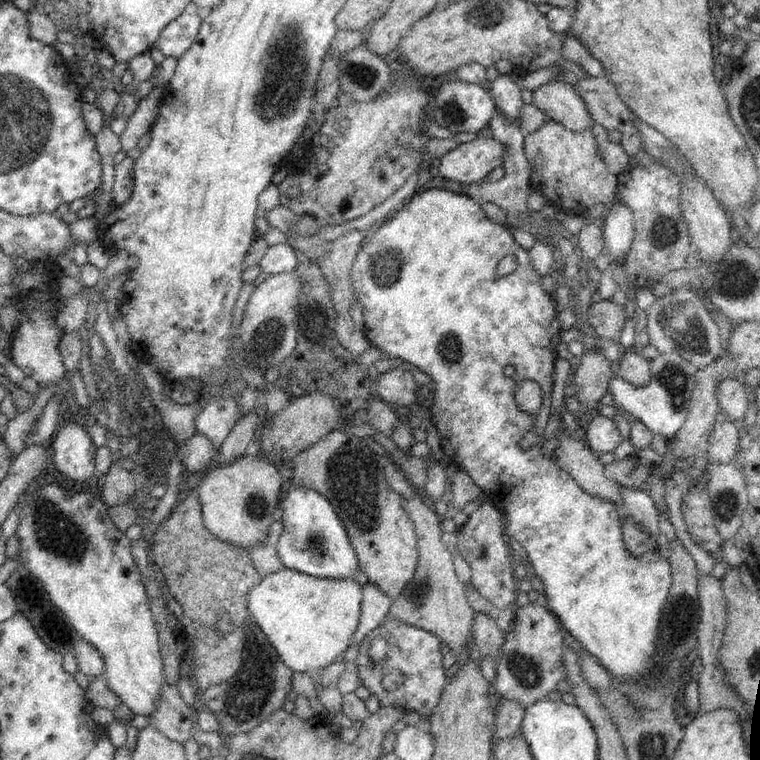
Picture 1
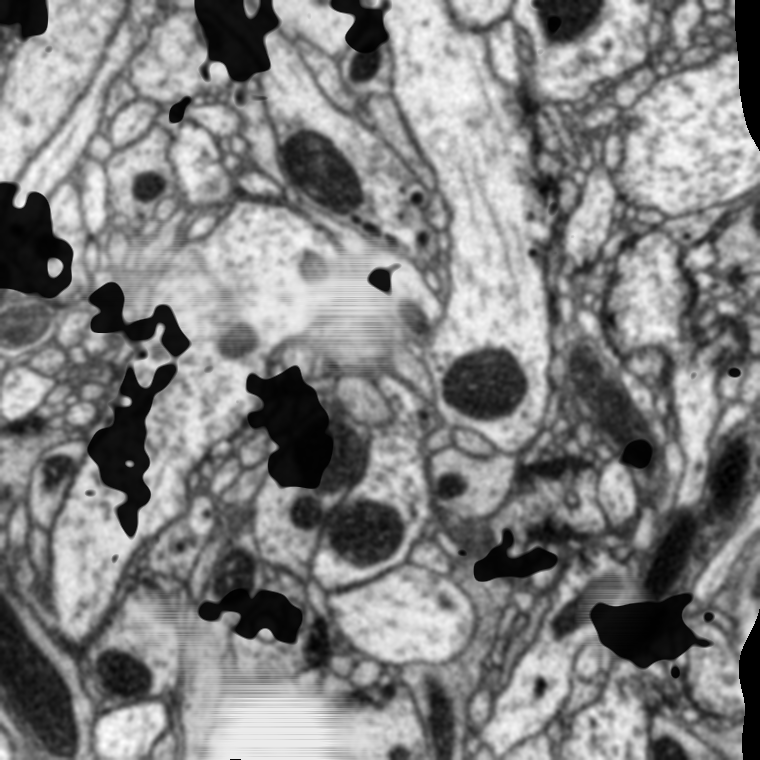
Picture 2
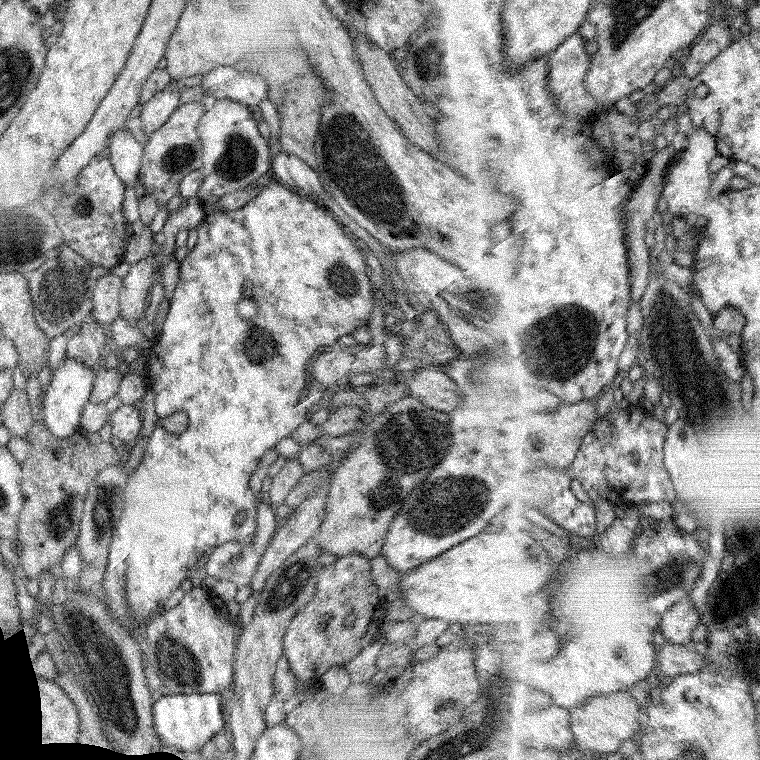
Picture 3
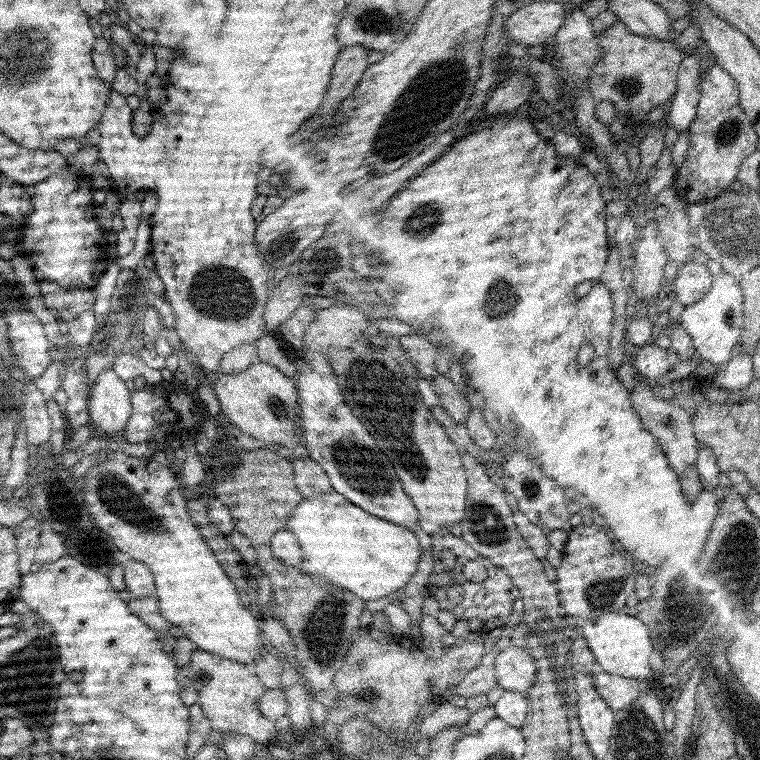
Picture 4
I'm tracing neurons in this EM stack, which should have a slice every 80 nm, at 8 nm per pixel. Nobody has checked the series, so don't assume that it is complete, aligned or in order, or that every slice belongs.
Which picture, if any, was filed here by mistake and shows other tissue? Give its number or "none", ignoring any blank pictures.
none

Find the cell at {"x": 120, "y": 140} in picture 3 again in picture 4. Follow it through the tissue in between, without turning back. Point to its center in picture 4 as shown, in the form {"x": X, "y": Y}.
{"x": 684, "y": 105}

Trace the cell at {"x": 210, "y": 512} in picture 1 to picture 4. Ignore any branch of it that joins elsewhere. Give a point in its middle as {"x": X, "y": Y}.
{"x": 261, "y": 404}

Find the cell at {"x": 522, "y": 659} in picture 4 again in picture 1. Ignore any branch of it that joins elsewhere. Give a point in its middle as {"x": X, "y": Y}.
{"x": 412, "y": 745}

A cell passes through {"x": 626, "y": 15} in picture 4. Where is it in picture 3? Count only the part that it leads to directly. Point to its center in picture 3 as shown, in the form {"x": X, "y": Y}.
{"x": 155, "y": 112}

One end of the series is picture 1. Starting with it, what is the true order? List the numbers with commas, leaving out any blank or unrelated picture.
1, 4, 2, 3

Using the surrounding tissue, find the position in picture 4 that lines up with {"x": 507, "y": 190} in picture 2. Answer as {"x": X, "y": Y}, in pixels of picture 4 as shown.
{"x": 198, "y": 127}

